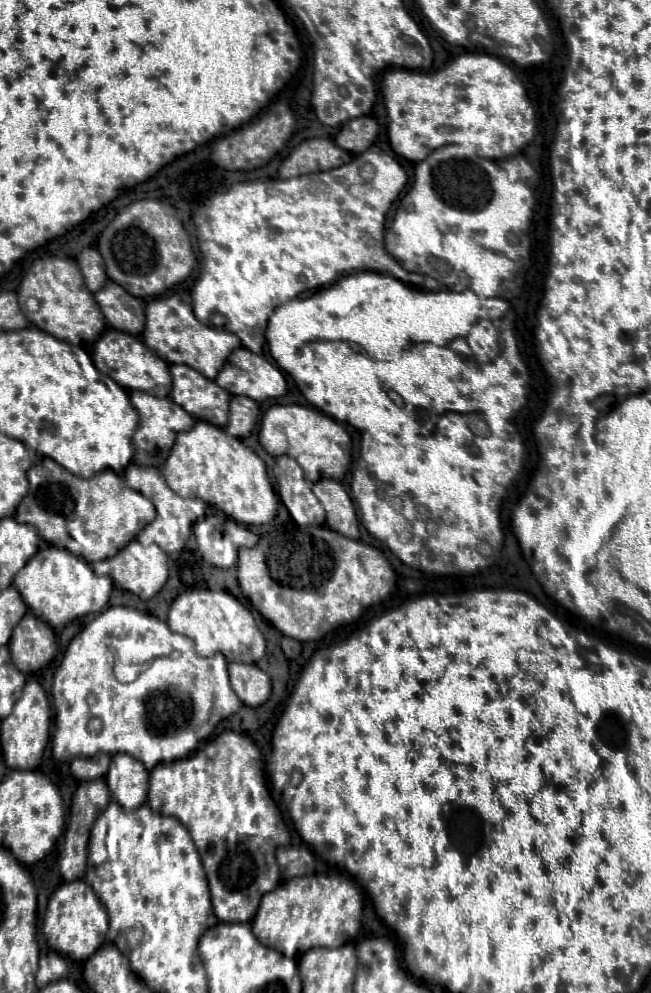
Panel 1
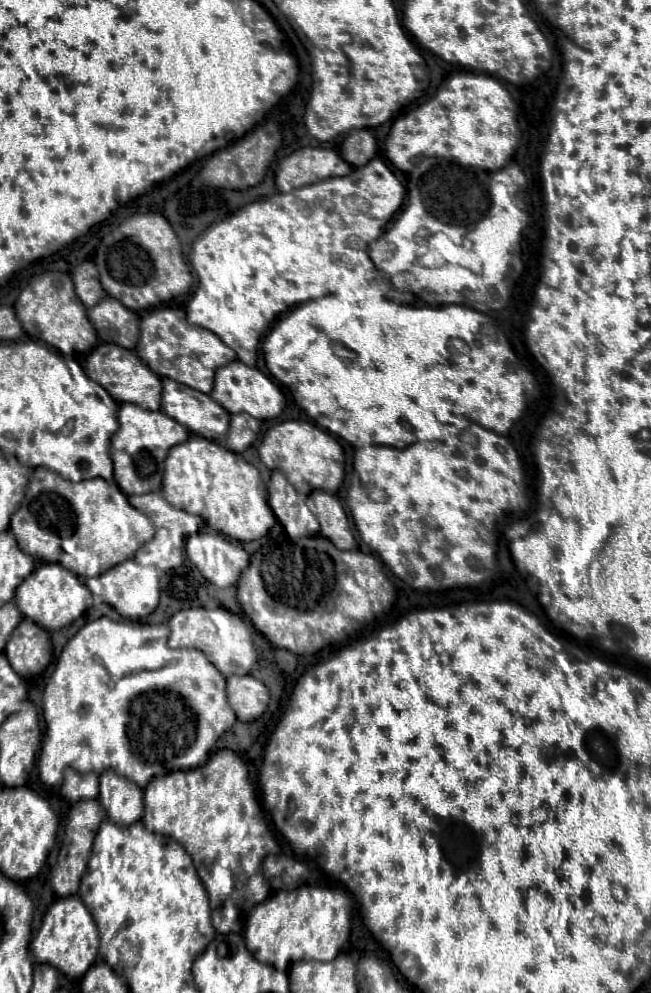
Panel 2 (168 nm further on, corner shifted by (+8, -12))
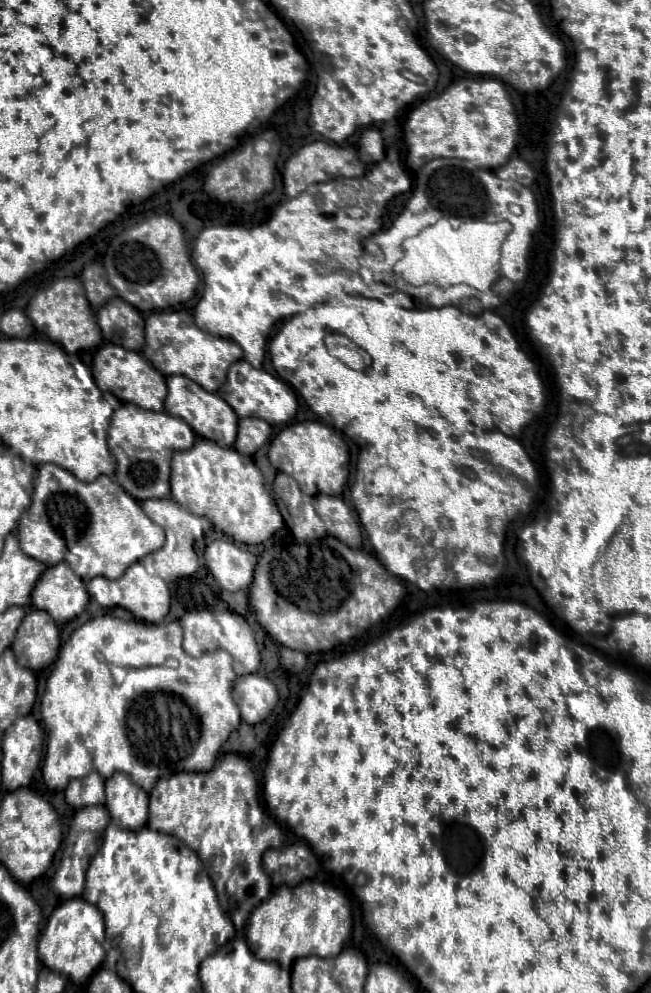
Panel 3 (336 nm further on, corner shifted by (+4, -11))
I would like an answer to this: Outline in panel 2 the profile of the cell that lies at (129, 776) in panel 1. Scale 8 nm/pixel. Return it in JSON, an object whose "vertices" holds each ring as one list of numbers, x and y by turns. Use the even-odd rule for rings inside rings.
{"vertices":[[114,771,100,775,98,801,106,809,108,819,116,825,132,825,142,819,142,789]]}

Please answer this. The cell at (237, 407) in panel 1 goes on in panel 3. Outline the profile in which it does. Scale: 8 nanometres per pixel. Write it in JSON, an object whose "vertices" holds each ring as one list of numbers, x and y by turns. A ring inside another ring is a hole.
{"vertices":[[242,418,238,422,238,438,234,442,234,448,244,456,252,456,268,440,270,432,272,428,266,420]]}

